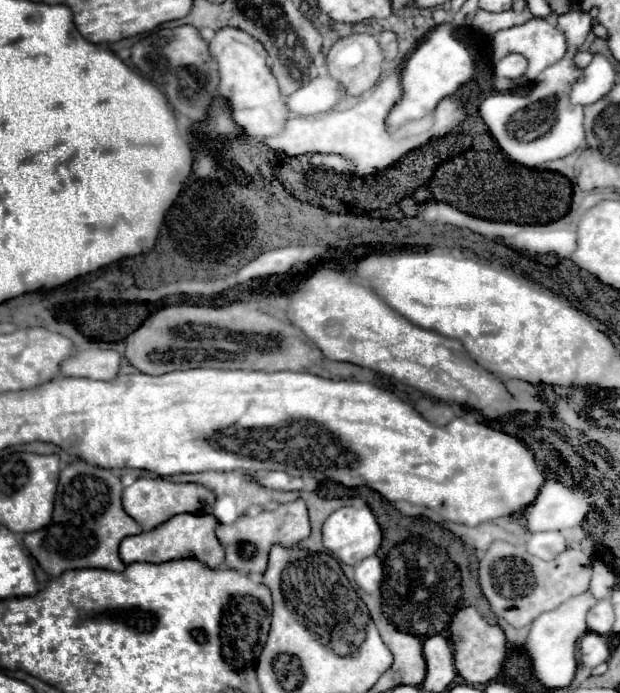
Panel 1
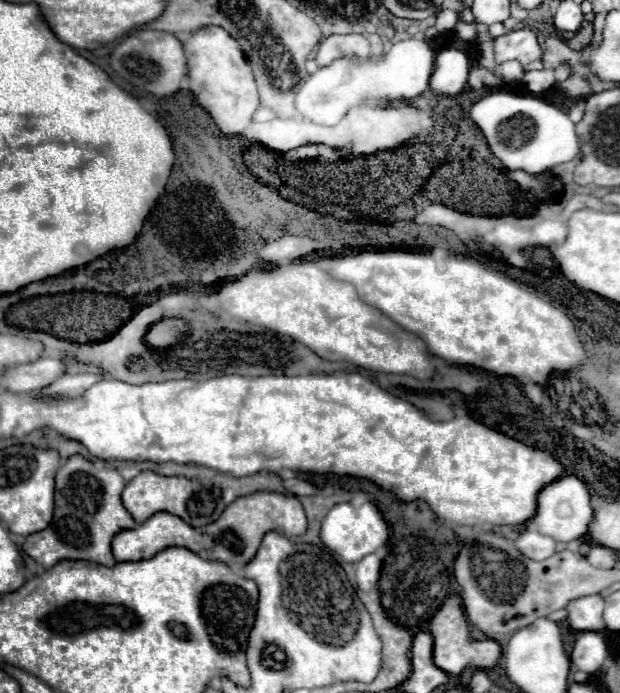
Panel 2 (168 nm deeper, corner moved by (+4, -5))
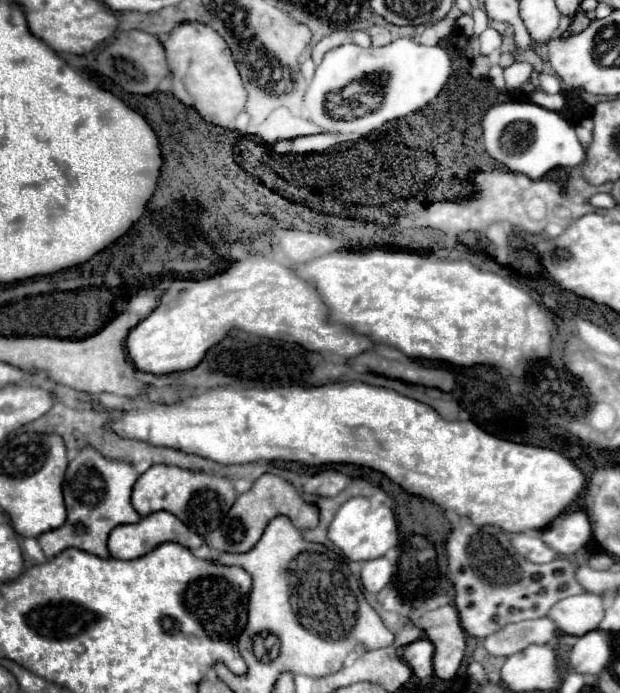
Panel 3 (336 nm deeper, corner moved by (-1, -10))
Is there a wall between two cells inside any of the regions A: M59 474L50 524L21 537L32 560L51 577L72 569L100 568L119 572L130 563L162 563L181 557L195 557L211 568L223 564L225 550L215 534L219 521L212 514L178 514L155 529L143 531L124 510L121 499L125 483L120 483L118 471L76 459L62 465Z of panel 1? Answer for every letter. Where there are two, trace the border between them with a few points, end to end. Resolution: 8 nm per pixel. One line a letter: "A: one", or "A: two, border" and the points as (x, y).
A: two, border (143, 532), (128, 535), (119, 543), (118, 556), (125, 564)

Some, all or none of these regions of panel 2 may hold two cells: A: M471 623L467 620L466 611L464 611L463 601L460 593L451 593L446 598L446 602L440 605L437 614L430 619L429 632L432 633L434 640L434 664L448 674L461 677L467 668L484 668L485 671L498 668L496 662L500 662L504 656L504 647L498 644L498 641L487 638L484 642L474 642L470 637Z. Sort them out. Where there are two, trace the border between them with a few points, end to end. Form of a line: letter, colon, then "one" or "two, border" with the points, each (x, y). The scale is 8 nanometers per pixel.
A: one

